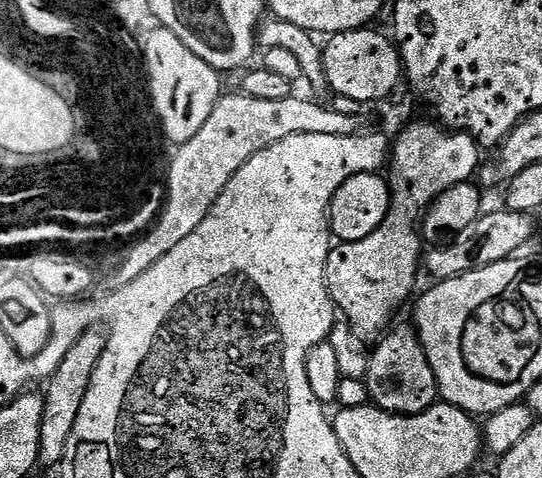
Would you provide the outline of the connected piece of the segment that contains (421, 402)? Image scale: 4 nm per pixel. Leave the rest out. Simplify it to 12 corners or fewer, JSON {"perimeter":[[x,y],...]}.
{"perimeter":[[414,325],[370,351],[370,401],[391,414],[436,405],[439,385]]}

